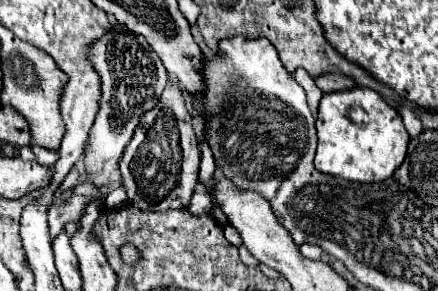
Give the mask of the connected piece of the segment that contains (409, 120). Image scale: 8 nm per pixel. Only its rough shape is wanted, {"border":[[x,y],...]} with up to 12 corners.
{"border":[[402,105],[400,111],[404,127],[410,137],[422,133],[422,123],[410,105]]}

